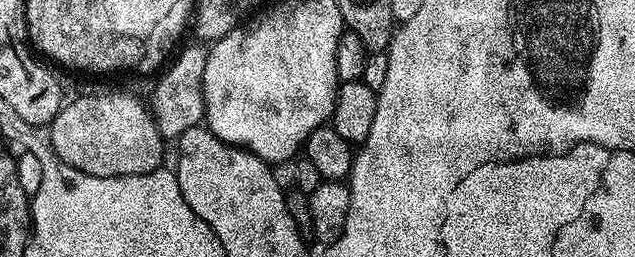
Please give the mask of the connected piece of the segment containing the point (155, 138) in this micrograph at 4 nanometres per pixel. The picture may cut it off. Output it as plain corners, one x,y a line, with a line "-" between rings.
97,93
94,97
77,97
70,105
69,102
62,104
57,117
48,126
47,136
60,161
96,177
143,175
162,168
167,145
150,106
146,102
144,105
133,93

